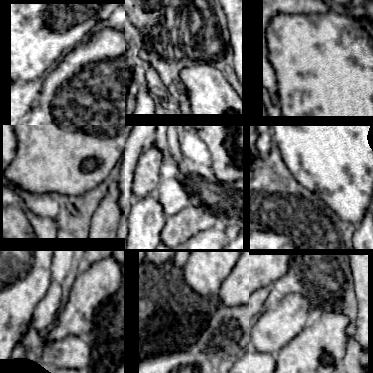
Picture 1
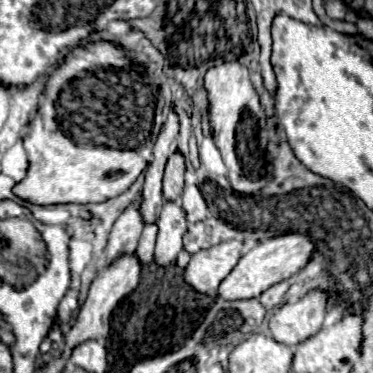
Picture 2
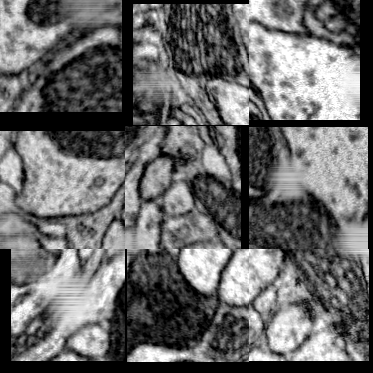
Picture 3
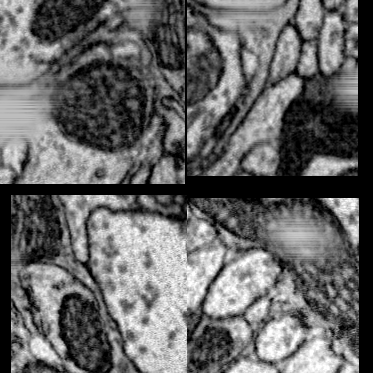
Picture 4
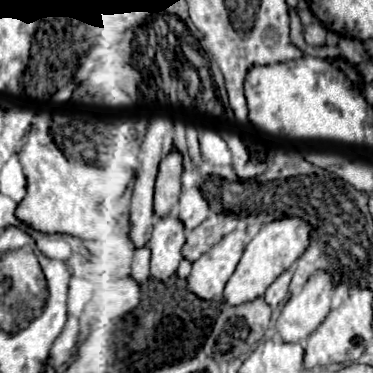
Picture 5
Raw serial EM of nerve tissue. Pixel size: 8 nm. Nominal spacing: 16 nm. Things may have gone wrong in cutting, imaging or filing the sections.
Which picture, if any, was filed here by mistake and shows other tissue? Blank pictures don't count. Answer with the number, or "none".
none

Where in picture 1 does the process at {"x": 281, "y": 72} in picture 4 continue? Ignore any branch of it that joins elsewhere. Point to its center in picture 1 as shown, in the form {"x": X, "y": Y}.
{"x": 105, "y": 223}

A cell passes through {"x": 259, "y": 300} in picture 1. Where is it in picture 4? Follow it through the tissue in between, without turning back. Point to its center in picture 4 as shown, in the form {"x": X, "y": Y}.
{"x": 257, "y": 313}

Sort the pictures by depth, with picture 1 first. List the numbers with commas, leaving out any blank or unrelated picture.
1, 5, 2, 3, 4

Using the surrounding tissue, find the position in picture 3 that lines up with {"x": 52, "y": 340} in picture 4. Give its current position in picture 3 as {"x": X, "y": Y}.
{"x": 227, "y": 156}

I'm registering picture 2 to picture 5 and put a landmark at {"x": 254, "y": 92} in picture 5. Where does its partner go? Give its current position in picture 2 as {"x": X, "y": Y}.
{"x": 280, "y": 37}

